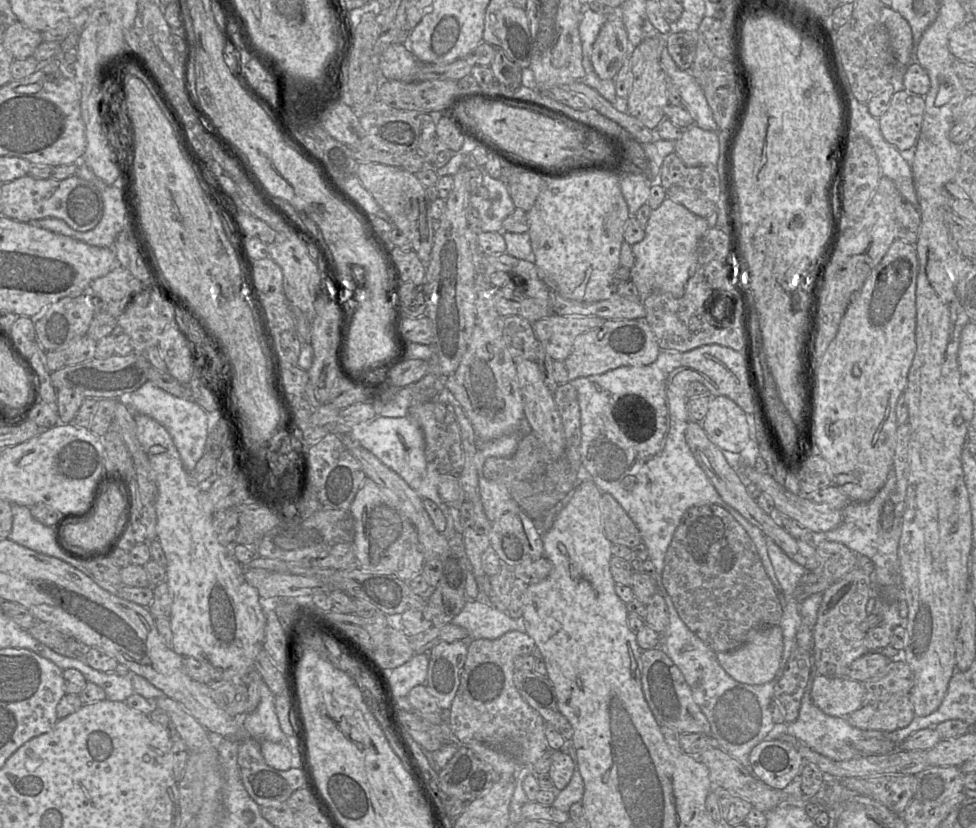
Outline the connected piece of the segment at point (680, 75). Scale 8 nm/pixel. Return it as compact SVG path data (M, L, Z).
M666 46L661 50L660 63L667 78L677 87L684 104L688 107L695 125L707 131L718 132L718 126L713 118L705 94L688 70L680 69L673 61Z

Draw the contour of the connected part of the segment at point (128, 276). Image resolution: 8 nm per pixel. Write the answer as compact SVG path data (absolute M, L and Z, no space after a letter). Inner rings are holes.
M119 266L94 280L85 292L100 298L106 306L106 312L117 319L132 299L146 288L128 270Z

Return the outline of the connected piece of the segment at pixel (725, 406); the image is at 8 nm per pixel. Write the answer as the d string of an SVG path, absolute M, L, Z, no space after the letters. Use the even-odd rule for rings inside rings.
M713 396L701 425L722 450L740 454L751 442L747 413L727 396Z

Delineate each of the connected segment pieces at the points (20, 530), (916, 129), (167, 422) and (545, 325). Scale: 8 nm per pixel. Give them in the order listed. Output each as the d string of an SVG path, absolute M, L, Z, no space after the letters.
M12 504L12 529L8 539L38 553L60 559L77 568L98 586L107 592L118 595L120 586L113 585L103 579L98 579L84 565L84 561L69 555L61 546L57 527L45 526L31 514L30 507Z
M906 89L896 91L888 109L878 118L883 137L899 151L914 149L921 130L924 110L924 96L919 96Z
M149 380L140 388L126 396L125 400L117 401L124 401L135 414L148 416L161 424L172 437L185 470L189 473L195 468L197 462L205 452L205 445L208 437L207 413L200 406L193 400L184 400L165 392Z
M552 313L533 322L535 334L548 355L554 360L564 360L572 352L575 339L604 324L605 319L590 316L567 316Z

